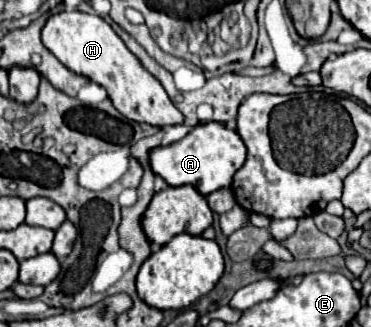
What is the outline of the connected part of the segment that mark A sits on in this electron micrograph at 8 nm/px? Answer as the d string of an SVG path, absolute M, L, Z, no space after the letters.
M201 123L191 129L181 141L171 145L161 145L149 151L151 171L163 177L171 187L193 185L201 195L209 195L217 189L231 187L235 171L245 163L245 143L237 131L229 131L223 123Z

